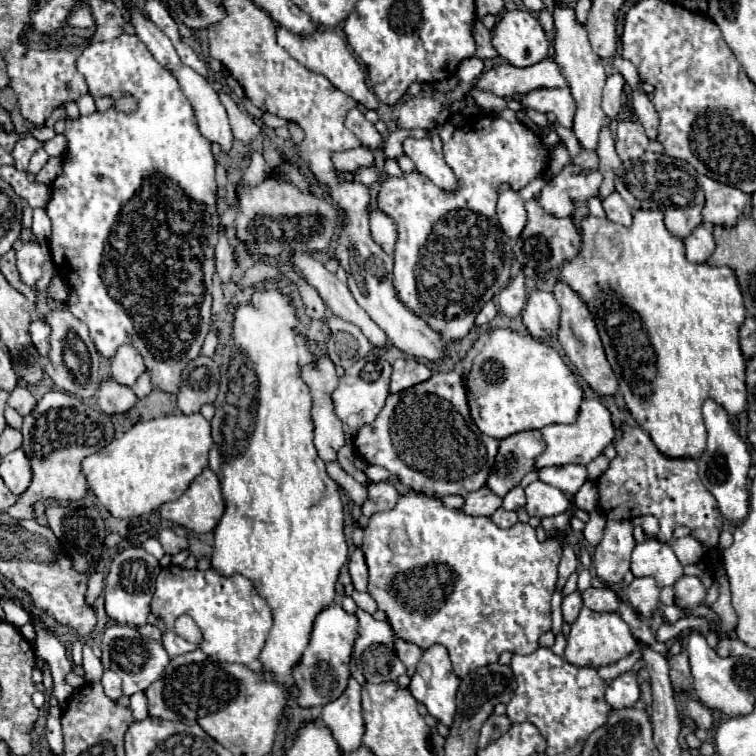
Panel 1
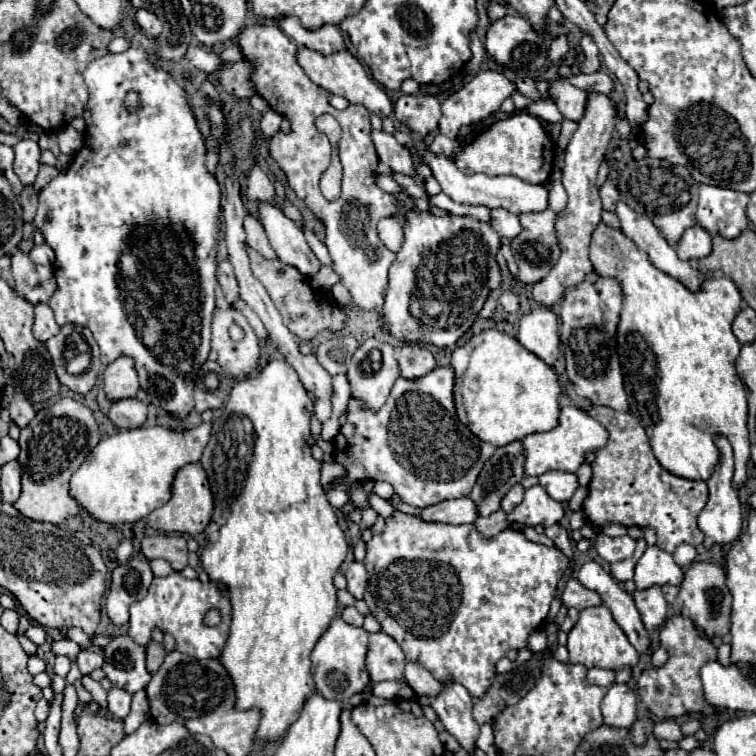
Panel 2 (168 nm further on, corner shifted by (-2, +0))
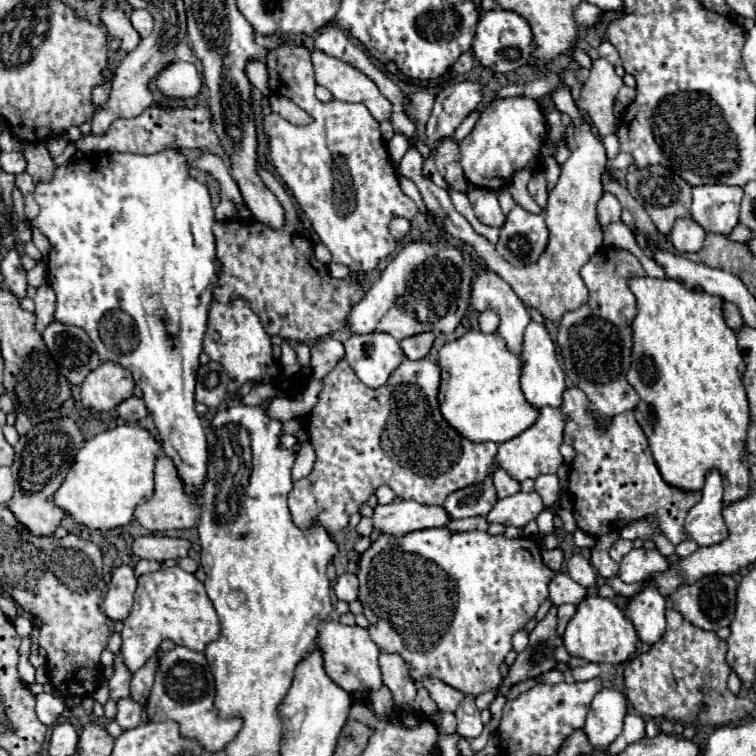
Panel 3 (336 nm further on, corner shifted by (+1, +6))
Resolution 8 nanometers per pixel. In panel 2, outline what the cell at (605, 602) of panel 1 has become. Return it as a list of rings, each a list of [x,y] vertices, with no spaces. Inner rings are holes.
[[[570,578],[566,582],[564,592],[562,592],[562,602],[568,608],[578,608],[578,610],[584,610],[584,608],[590,608],[590,606],[602,606],[600,594],[584,588],[576,578]]]

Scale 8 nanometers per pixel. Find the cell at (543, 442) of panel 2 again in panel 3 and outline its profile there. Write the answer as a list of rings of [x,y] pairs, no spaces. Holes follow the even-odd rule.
[[[551,406],[541,408],[535,424],[531,424],[519,436],[499,444],[499,452],[495,458],[499,468],[503,468],[517,482],[523,482],[525,478],[535,480],[541,474],[555,474],[557,468],[563,464],[563,456],[559,452],[559,446],[563,442],[563,426],[565,426],[565,418],[561,416],[559,408],[551,408]]]

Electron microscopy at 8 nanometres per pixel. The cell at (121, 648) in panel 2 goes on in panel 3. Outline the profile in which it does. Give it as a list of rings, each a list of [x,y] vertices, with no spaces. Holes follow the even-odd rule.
[[[121,656],[115,658],[115,674],[111,680],[107,680],[109,684],[109,696],[111,700],[119,702],[121,698],[127,698],[129,696],[129,680],[131,680],[131,672],[125,668]]]

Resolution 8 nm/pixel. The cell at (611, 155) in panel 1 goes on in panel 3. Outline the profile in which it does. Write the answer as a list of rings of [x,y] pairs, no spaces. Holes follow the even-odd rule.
[[[605,192],[603,198],[599,200],[599,204],[597,204],[597,220],[599,220],[601,226],[621,220],[621,204],[613,194]]]

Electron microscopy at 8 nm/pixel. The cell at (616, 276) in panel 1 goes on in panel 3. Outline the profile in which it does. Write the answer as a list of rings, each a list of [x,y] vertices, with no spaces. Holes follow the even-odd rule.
[[[631,278],[629,286],[637,298],[639,314],[633,320],[633,364],[627,380],[643,400],[643,406],[637,406],[635,414],[663,480],[685,492],[699,492],[705,476],[717,468],[723,478],[725,506],[745,498],[751,480],[745,448],[749,428],[749,402],[743,388],[745,362],[737,348],[735,332],[725,326],[721,312],[723,300],[689,290],[675,280]]]

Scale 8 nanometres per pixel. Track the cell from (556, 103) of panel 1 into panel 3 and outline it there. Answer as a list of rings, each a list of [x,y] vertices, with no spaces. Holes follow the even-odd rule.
[[[605,58],[593,60],[591,76],[583,84],[577,106],[589,112],[601,136],[613,134],[617,130],[617,118],[613,116],[613,102],[621,86],[623,80],[615,74],[613,64],[609,64]]]

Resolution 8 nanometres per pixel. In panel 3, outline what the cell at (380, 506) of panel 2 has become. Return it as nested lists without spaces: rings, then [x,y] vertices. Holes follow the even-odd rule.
[[[395,500],[377,506],[373,514],[373,528],[389,536],[405,536],[423,528],[447,526],[449,516],[441,506],[423,506],[415,500]]]

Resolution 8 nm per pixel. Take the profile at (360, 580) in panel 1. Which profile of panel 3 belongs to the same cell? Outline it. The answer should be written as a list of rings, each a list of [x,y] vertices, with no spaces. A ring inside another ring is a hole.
[[[343,574],[335,582],[335,594],[339,600],[345,600],[345,602],[357,600],[357,590],[359,590],[359,584],[355,574]]]

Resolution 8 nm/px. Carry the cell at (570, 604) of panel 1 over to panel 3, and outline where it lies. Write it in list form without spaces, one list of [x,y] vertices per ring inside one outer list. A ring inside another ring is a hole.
[[[561,604],[561,606],[557,608],[557,616],[559,616],[559,622],[557,622],[557,634],[559,634],[559,636],[563,636],[565,626],[567,626],[567,622],[573,618],[575,610],[577,610],[575,604]]]

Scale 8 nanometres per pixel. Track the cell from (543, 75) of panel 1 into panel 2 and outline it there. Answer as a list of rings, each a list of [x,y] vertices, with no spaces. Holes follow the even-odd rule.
[[[486,70],[486,72],[478,72],[474,76],[474,80],[470,80],[468,84],[464,84],[464,88],[460,88],[456,94],[452,94],[450,98],[444,100],[442,104],[442,120],[440,120],[440,132],[456,138],[458,130],[462,126],[468,126],[472,122],[480,122],[482,118],[490,116],[492,112],[496,112],[500,108],[500,104],[510,98],[516,92],[516,86],[512,80],[506,78],[504,72],[500,70]]]

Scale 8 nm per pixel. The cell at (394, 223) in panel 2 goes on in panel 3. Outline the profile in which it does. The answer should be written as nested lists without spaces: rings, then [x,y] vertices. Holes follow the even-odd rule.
[[[393,218],[389,224],[389,230],[397,240],[401,240],[409,232],[409,228],[411,228],[411,222],[405,218]]]

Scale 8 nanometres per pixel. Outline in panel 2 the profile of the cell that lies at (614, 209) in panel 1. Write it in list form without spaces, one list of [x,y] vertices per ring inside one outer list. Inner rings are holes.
[[[622,200],[616,204],[616,216],[620,220],[620,228],[624,230],[624,234],[628,238],[632,238],[636,242],[636,246],[648,254],[648,258],[654,262],[656,268],[660,268],[662,272],[684,282],[684,286],[688,286],[690,290],[700,288],[700,282],[704,280],[704,276],[698,270],[694,270],[688,262],[682,262],[676,256],[676,250],[672,246],[668,246],[668,242],[664,240],[660,230],[656,230],[656,226],[652,226],[652,222],[648,222],[648,218],[634,212]]]

